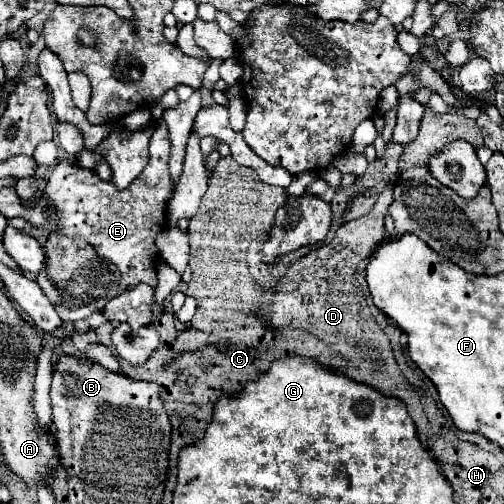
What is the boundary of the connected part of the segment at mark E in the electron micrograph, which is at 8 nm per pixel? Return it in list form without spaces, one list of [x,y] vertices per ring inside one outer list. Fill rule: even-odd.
[[[163,120],[155,124],[151,160],[129,188],[117,190],[111,180],[101,180],[93,170],[69,164],[69,160],[59,160],[41,198],[37,198],[35,204],[27,204],[33,212],[33,226],[61,236],[85,238],[103,258],[117,264],[121,270],[121,290],[141,282],[153,288],[157,286],[155,262],[159,260],[159,250],[155,238],[167,228],[165,210],[171,200],[173,180],[169,174],[169,128]]]

